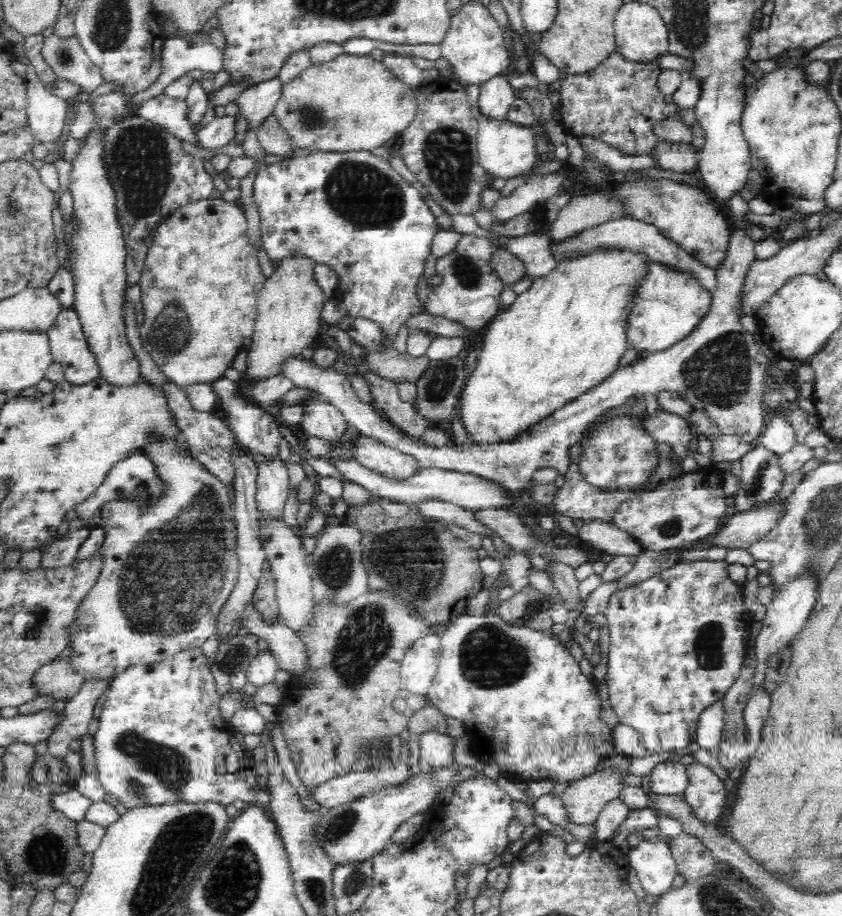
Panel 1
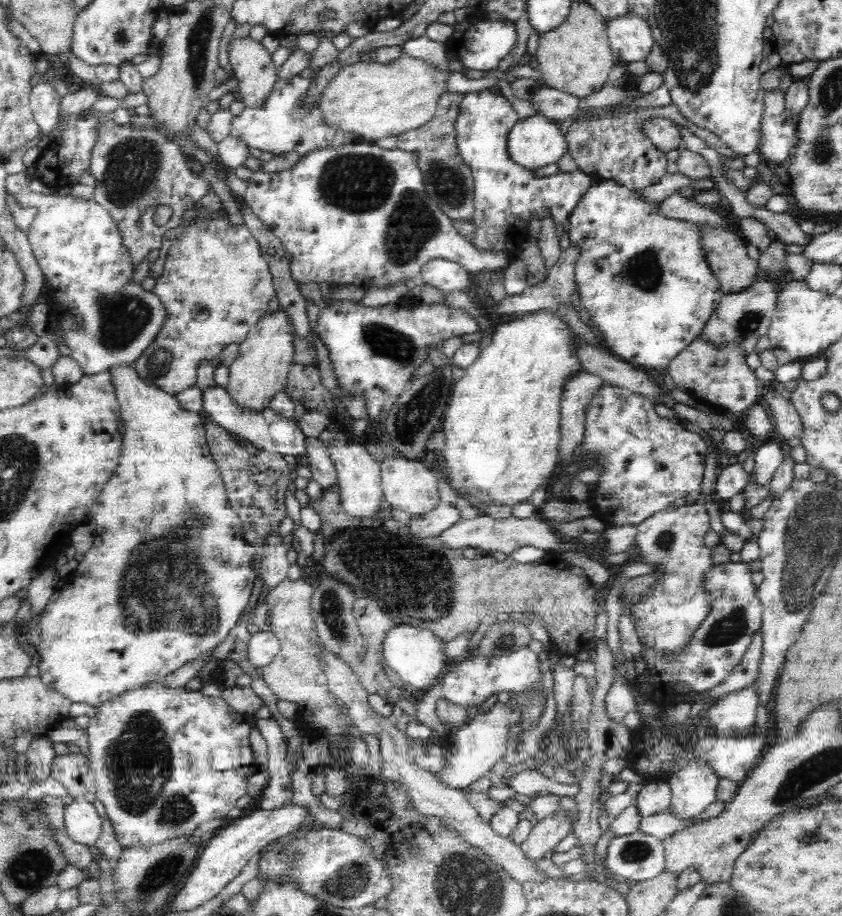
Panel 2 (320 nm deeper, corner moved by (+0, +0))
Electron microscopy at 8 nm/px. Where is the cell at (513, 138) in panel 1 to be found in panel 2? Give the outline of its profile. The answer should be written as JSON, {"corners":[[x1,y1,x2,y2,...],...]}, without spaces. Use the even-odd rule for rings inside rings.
{"corners":[[536,114,519,120,512,127,507,149,517,165,536,170,558,162,568,152,568,143,560,132,560,124]]}

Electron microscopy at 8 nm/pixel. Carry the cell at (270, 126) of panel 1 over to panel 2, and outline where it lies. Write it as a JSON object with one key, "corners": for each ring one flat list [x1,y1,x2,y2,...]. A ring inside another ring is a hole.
{"corners":[[226,35,223,44,238,80,236,89,241,94,241,102,245,106,260,106,277,80,279,68,275,66,272,54,260,40,254,40,249,35]]}

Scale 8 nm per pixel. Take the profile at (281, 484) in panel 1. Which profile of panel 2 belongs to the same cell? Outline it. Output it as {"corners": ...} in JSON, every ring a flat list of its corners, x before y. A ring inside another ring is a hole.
{"corners":[[277,533,268,538,266,546,263,546,261,551,262,558,259,573,262,576,264,590,269,591,287,578,288,569,291,565,286,559,288,550,284,548,283,539]]}

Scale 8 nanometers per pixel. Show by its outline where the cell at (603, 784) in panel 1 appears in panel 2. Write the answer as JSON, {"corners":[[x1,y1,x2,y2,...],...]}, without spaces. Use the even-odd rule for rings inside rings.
{"corners":[[559,809,555,817,539,820,531,828,529,835,521,843,522,852,531,861,543,858,548,850,553,851,554,846,570,833,570,830,570,820,566,818,564,811]]}

